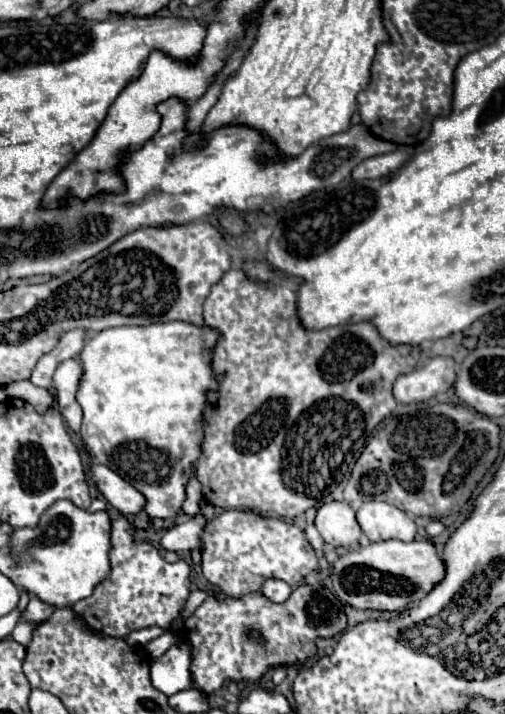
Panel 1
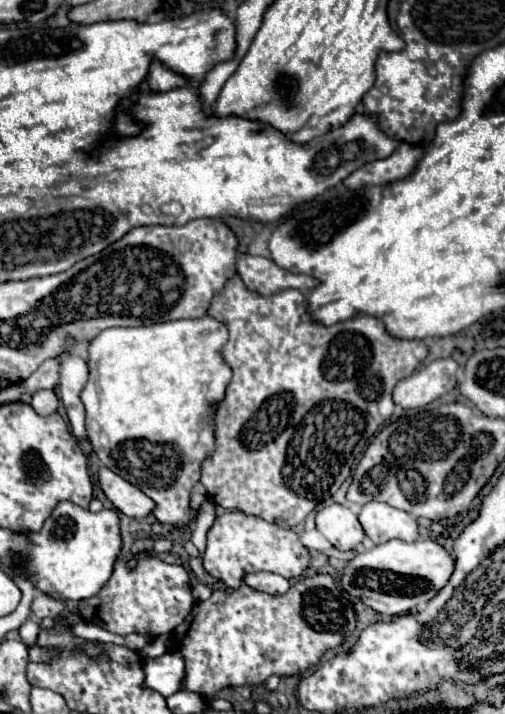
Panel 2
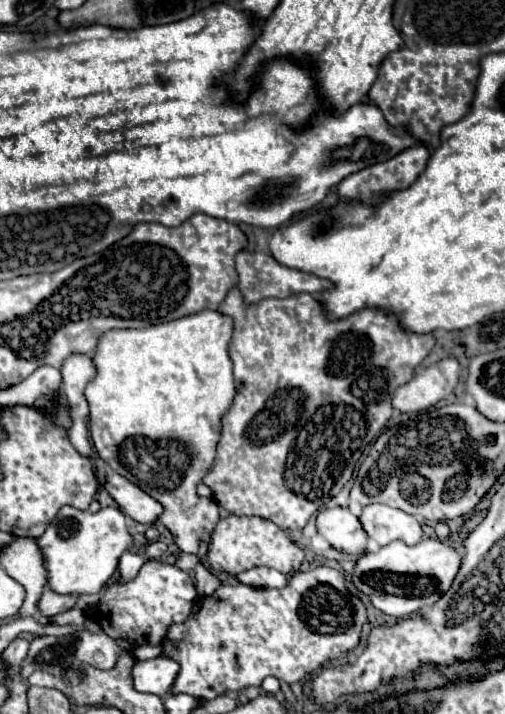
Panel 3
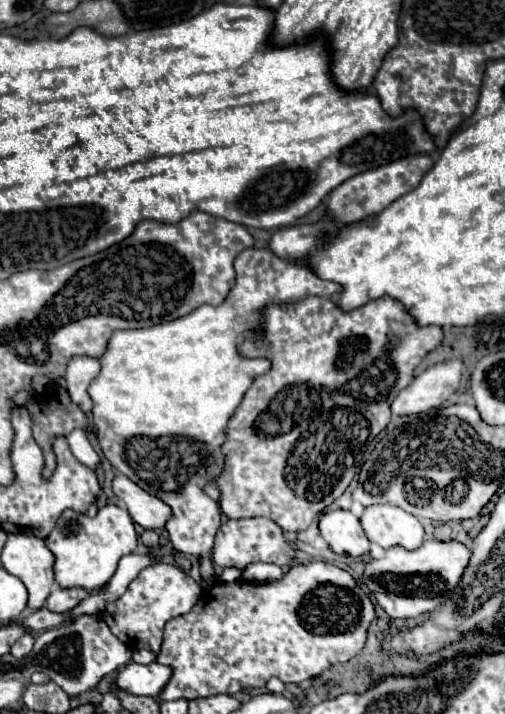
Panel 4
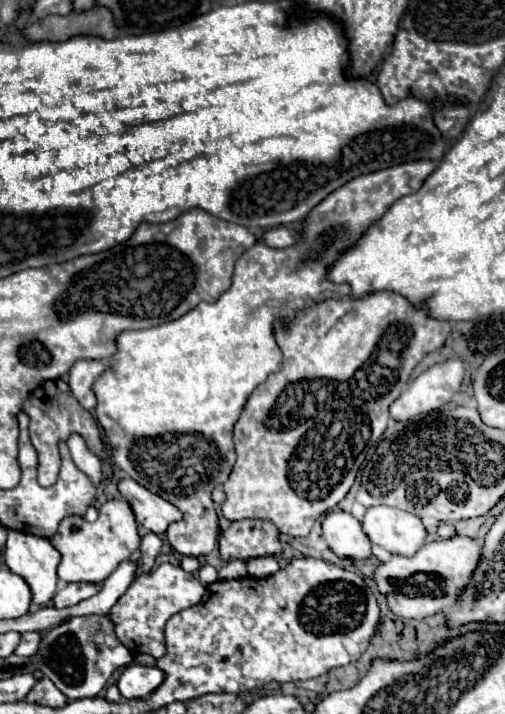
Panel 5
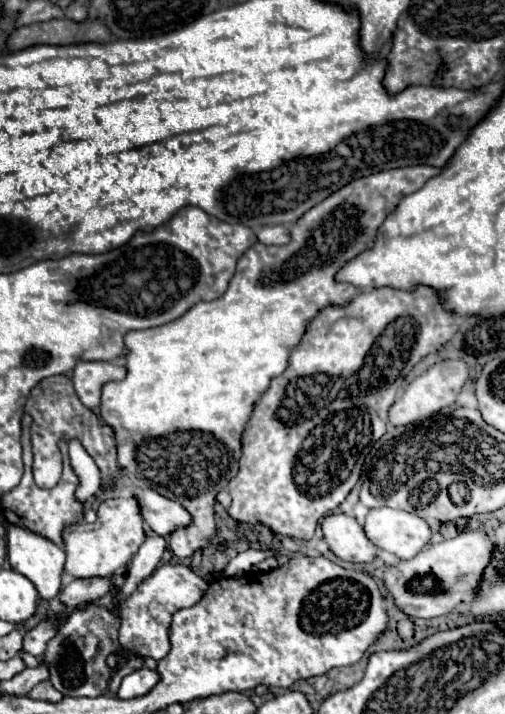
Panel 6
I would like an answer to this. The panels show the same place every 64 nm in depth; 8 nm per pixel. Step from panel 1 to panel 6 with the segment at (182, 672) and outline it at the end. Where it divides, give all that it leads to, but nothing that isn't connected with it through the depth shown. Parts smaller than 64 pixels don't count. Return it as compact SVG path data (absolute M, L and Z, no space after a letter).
M146 666L144 668L138 668L130 674L126 674L122 678L122 684L120 684L120 690L118 690L118 698L138 698L138 696L144 696L148 694L160 680L160 674L156 670L148 670Z

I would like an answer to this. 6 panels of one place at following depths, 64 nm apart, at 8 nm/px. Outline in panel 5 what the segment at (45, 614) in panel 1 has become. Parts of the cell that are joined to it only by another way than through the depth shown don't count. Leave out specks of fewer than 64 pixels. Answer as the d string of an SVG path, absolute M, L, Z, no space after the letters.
M66 584L62 590L58 590L52 598L54 608L66 608L66 606L74 606L80 600L86 600L90 596L94 596L100 590L100 586L96 584Z

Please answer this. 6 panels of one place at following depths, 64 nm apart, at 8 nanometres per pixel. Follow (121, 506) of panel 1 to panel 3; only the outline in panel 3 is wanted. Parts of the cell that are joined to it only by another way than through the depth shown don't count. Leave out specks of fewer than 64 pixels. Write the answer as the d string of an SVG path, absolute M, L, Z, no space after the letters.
M116 472L106 474L104 488L122 508L122 512L140 524L154 524L162 514L160 502L156 502L152 496L148 496L146 492L142 492L138 486L134 486Z

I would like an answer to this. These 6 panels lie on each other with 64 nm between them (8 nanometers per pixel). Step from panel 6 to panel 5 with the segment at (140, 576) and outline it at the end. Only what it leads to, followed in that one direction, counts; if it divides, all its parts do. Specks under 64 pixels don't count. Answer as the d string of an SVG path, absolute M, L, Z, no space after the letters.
M148 532L146 536L142 536L142 544L140 544L142 558L140 558L140 568L138 568L136 576L142 574L142 572L150 572L152 570L154 560L160 554L160 548L162 548L162 540L156 534Z

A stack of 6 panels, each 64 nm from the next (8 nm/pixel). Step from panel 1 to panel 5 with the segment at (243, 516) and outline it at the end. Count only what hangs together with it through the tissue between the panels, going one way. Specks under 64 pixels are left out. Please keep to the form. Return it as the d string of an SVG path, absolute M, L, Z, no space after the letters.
M268 520L232 522L226 530L220 532L218 548L220 548L220 558L224 562L282 556L280 532Z

